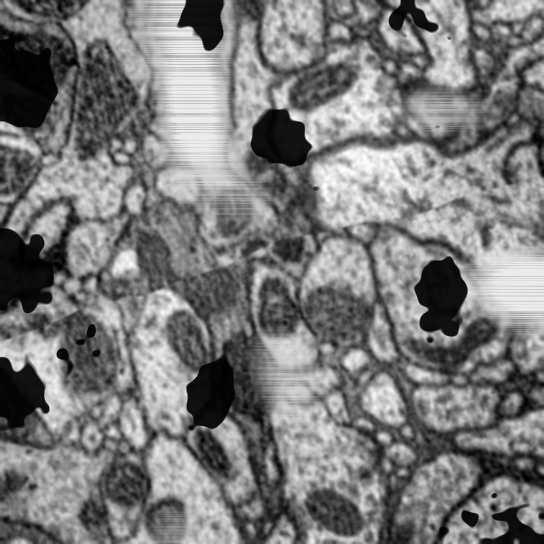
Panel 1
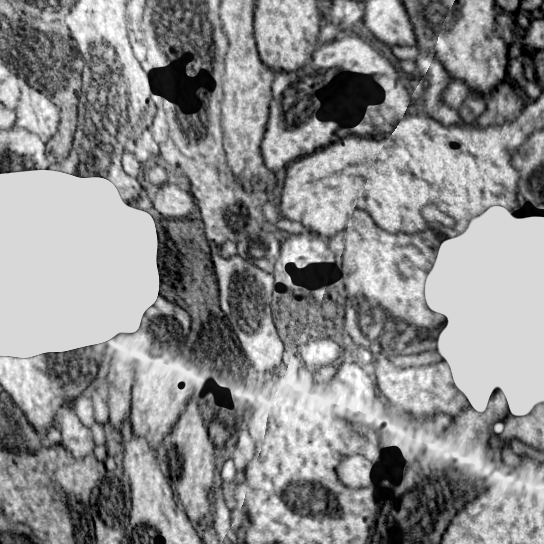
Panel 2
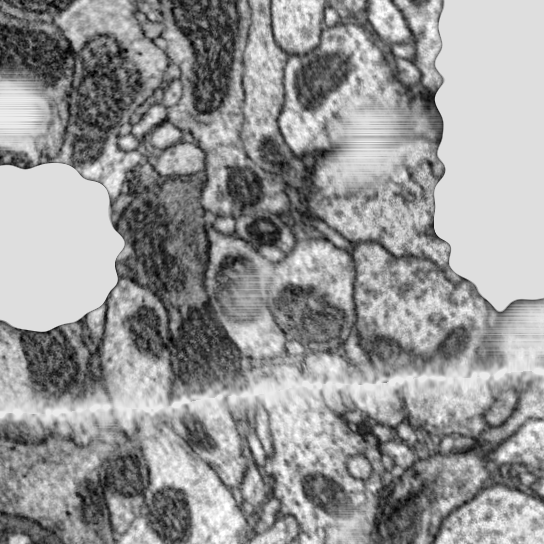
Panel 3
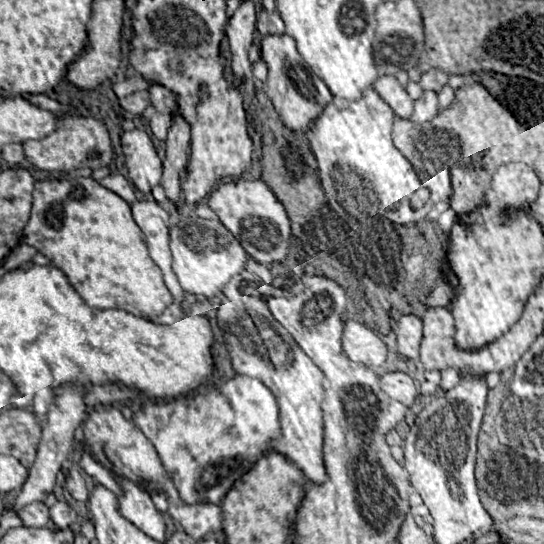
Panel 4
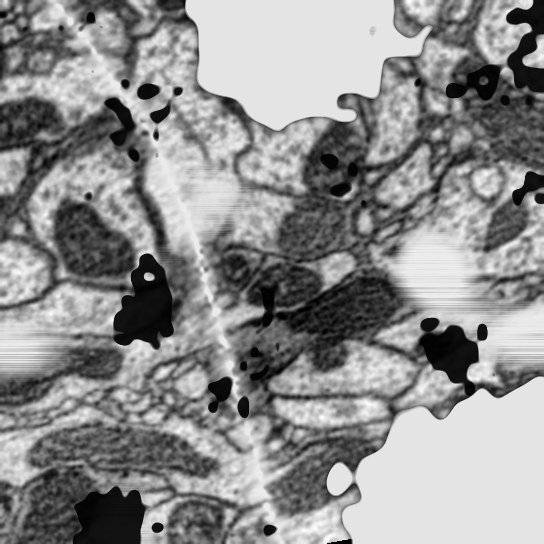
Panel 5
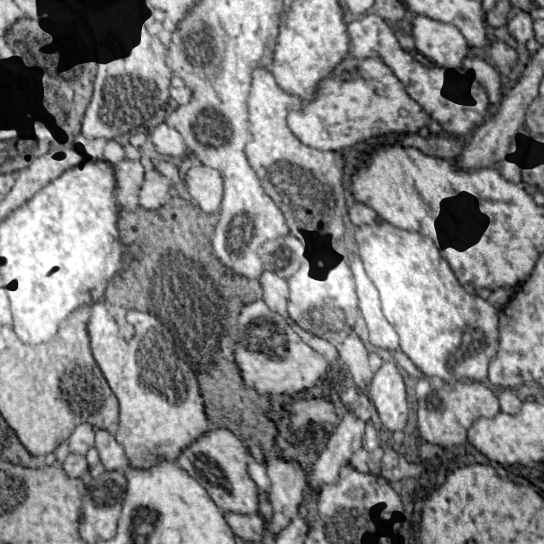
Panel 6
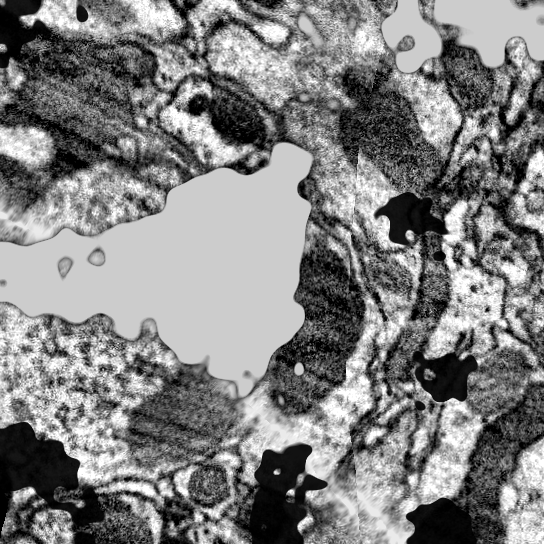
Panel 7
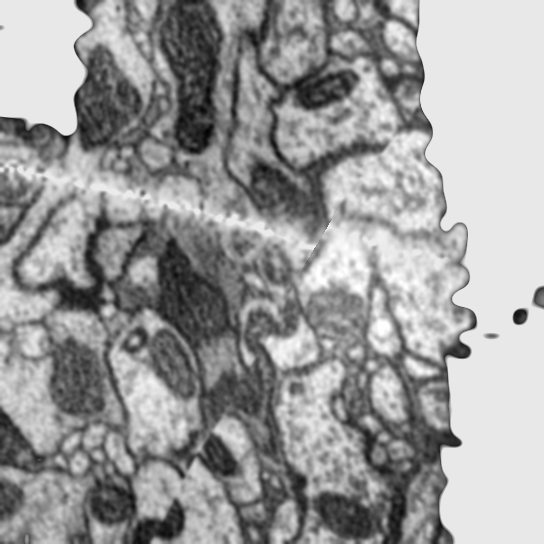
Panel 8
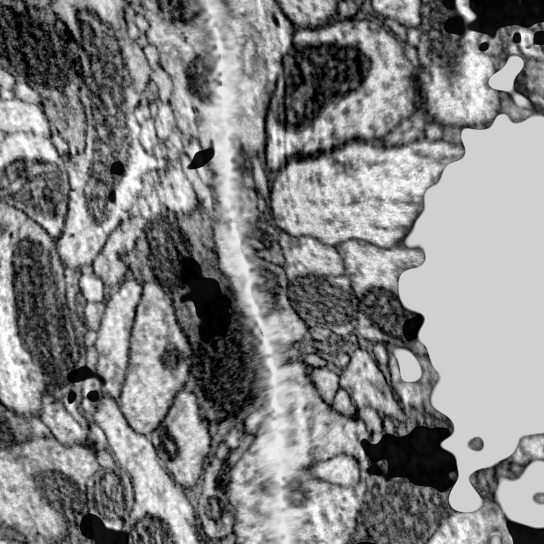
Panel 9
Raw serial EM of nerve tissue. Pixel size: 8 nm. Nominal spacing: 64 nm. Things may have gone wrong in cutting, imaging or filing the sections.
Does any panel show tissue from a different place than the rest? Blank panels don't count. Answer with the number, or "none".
7

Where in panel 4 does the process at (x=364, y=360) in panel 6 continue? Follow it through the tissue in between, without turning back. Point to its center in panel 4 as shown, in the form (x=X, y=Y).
(x=177, y=144)

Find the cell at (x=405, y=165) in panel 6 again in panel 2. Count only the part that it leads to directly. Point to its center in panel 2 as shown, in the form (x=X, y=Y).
(x=384, y=166)

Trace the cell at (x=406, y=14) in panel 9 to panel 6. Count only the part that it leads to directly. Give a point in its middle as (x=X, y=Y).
(x=443, y=44)

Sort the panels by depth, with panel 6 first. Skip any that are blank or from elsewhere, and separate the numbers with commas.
6, 4, 8, 1, 3, 2, 5, 9

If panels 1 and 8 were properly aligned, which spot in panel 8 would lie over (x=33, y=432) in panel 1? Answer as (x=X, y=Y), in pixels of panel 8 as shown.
(x=18, y=449)

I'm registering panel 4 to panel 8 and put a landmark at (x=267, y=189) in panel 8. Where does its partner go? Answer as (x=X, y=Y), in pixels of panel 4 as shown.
(x=281, y=352)

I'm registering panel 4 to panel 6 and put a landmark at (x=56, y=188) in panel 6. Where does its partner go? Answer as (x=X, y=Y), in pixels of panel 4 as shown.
(x=503, y=323)

